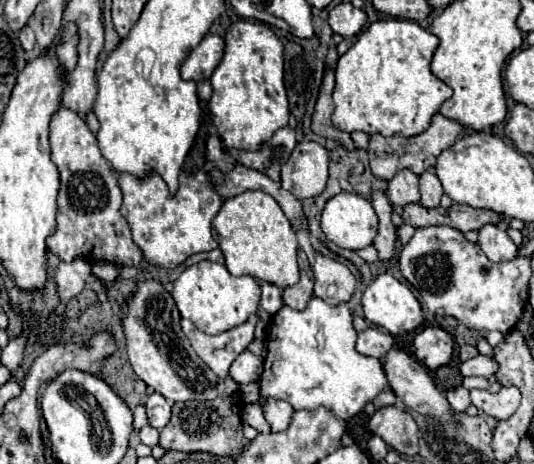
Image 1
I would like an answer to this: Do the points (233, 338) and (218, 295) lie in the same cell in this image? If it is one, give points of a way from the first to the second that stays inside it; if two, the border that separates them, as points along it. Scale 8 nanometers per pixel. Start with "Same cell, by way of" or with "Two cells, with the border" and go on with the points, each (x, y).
Two cells, with the border (212, 335), (224, 333), (224, 331), (242, 325), (242, 323), (248, 320)

